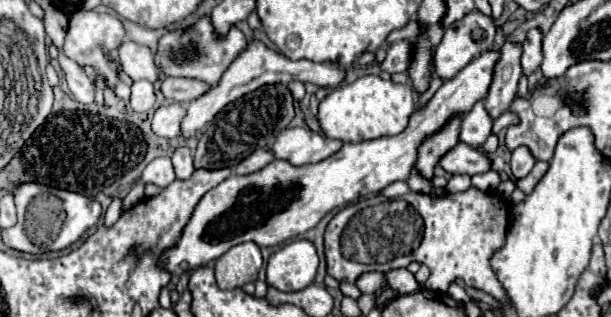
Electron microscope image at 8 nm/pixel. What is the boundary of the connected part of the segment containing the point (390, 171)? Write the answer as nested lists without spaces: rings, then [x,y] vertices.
[[[488,50],[466,64],[452,80],[440,86],[424,108],[414,110],[408,128],[398,136],[348,142],[340,148],[340,152],[316,164],[294,166],[288,160],[274,160],[260,172],[228,176],[222,184],[204,194],[178,244],[164,252],[162,266],[170,274],[182,274],[184,266],[196,270],[242,242],[278,246],[288,238],[314,228],[332,208],[346,206],[366,194],[380,192],[396,180],[406,182],[416,164],[420,144],[428,136],[436,134],[452,116],[464,116],[478,100],[486,98],[498,58],[500,50]]]

